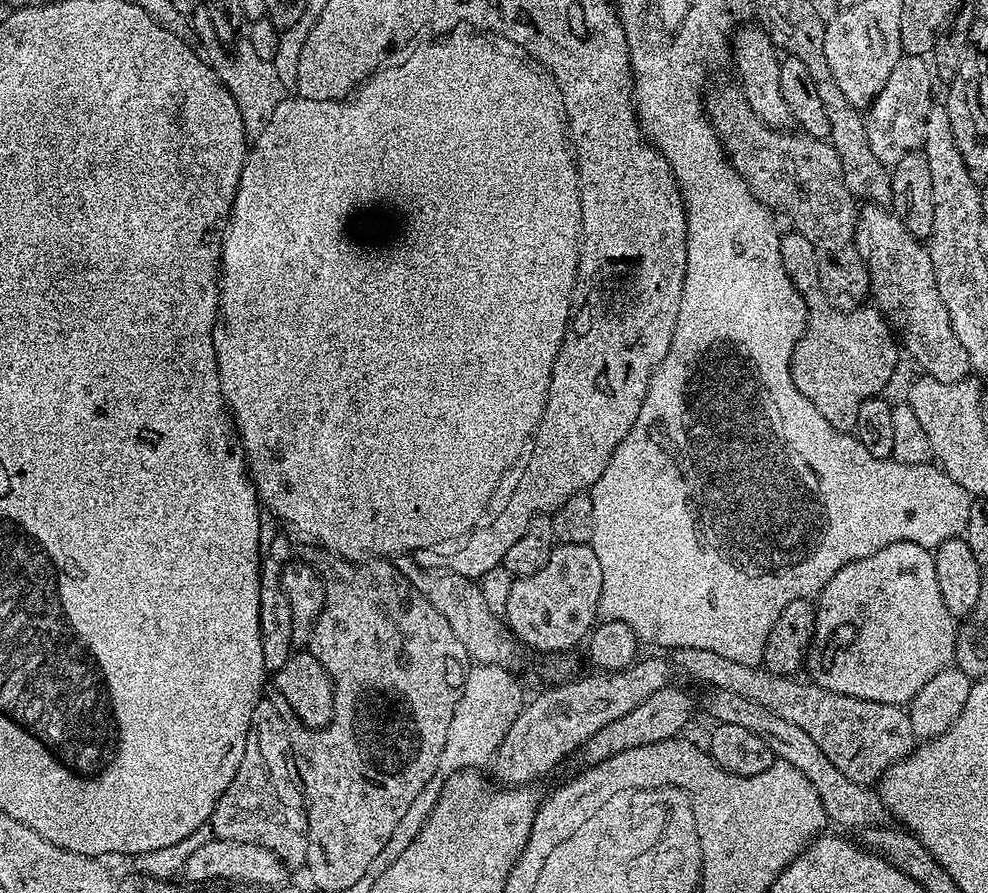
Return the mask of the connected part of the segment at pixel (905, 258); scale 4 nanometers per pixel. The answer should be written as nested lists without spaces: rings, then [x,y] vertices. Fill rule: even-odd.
[[[865,203],[859,209],[856,221],[856,245],[864,265],[868,268],[868,287],[875,307],[884,313],[884,319],[892,325],[903,351],[912,355],[914,363],[925,376],[933,376],[938,382],[958,382],[966,380],[970,375],[970,365],[966,346],[958,342],[958,334],[954,334],[954,326],[950,322],[950,314],[938,294],[938,282],[934,282],[934,266],[930,262],[927,247],[904,224],[899,216],[879,203]]]

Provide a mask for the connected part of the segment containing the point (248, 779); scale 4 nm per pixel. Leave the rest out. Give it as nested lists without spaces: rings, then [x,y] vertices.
[[[267,698],[257,699],[252,711],[252,726],[248,729],[244,757],[238,770],[232,775],[230,786],[226,786],[222,798],[218,798],[210,823],[215,832],[228,837],[230,842],[250,842],[254,846],[266,846],[277,857],[287,856],[288,860],[295,863],[304,856],[304,808],[300,808],[300,792],[296,792],[296,784],[292,784],[292,776],[288,776],[288,744],[285,743],[283,730],[279,729],[279,721],[274,702]]]

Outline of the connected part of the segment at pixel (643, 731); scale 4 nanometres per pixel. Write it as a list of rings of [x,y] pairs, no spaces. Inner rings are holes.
[[[669,686],[662,690],[654,690],[650,698],[646,698],[630,714],[622,714],[622,718],[614,718],[610,726],[602,726],[593,736],[584,743],[582,755],[584,764],[591,766],[606,762],[606,758],[614,758],[622,750],[634,750],[634,746],[646,746],[654,742],[670,740],[681,735],[684,723],[692,716],[692,711],[697,711],[698,704],[688,692],[683,692],[677,686]]]

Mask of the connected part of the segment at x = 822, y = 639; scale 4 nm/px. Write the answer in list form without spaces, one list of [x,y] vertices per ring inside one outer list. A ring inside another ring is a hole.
[[[894,542],[890,546],[882,546],[866,558],[858,558],[842,566],[842,570],[838,570],[838,574],[834,574],[834,578],[830,578],[830,582],[820,591],[816,609],[816,632],[812,636],[812,646],[808,650],[807,671],[812,671],[811,679],[815,683],[831,692],[862,698],[870,702],[907,705],[918,694],[918,690],[922,690],[922,686],[930,682],[930,678],[934,678],[935,674],[947,669],[955,661],[956,641],[952,639],[952,625],[949,623],[948,615],[945,615],[946,610],[946,605],[942,600],[942,590],[938,588],[938,570],[934,570],[933,553],[914,542]]]

